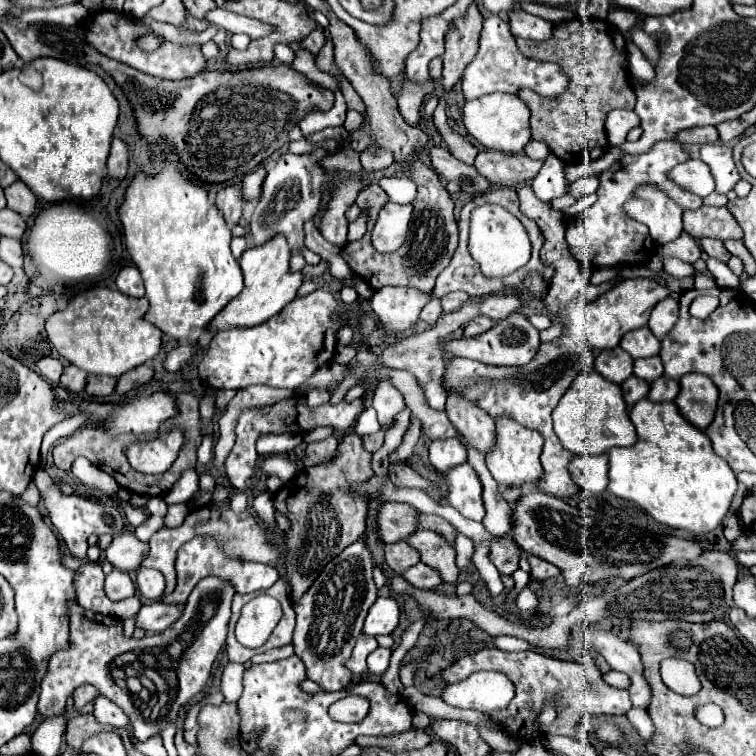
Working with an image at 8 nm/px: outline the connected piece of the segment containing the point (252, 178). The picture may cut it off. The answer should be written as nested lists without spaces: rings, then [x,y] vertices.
[[[260,165],[256,171],[244,175],[240,187],[242,187],[242,197],[246,201],[258,201],[262,195],[262,183],[266,179],[266,169]]]

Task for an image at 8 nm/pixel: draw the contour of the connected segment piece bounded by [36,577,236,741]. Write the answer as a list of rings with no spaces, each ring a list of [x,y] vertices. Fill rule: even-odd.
[[[204,577],[190,593],[184,615],[174,623],[174,627],[168,627],[164,635],[146,635],[142,639],[124,637],[120,619],[82,609],[76,601],[68,601],[72,645],[68,651],[58,651],[50,659],[36,713],[42,717],[60,713],[76,687],[92,683],[100,695],[112,699],[118,707],[128,711],[134,739],[146,741],[148,737],[160,733],[160,729],[166,729],[166,725],[176,719],[180,707],[206,685],[212,663],[226,643],[234,595],[236,589],[230,581]],[[148,649],[158,649],[158,659]],[[118,679],[138,679],[140,685],[130,687],[134,683],[126,683],[120,687]]]

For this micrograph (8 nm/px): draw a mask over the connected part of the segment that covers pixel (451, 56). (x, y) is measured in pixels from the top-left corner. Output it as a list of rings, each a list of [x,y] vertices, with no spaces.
[[[474,3],[474,7],[468,9],[468,15],[462,21],[456,21],[452,31],[448,31],[446,51],[442,55],[442,59],[444,59],[444,71],[442,71],[444,91],[450,91],[458,83],[458,79],[462,77],[462,71],[474,59],[474,55],[478,51],[480,31],[482,31],[482,15]]]

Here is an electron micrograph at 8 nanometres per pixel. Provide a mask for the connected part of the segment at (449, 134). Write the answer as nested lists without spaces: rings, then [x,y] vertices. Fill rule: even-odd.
[[[440,97],[440,103],[438,103],[436,111],[434,111],[436,127],[438,127],[440,135],[444,137],[444,141],[446,141],[446,145],[448,145],[450,153],[452,153],[456,159],[460,159],[460,161],[472,165],[474,159],[476,159],[476,155],[478,155],[478,149],[476,149],[472,143],[468,143],[460,133],[456,133],[456,131],[450,129],[448,121],[446,121],[446,111],[444,111],[444,107],[446,107],[444,97]]]

